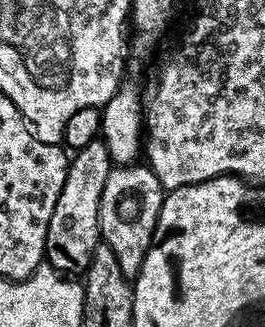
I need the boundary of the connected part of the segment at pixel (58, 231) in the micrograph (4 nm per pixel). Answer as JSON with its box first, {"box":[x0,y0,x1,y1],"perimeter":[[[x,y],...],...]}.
{"box":[44,138,111,274],"perimeter":[[[101,138],[93,140],[69,157],[64,190],[60,190],[60,198],[56,198],[56,210],[52,210],[46,235],[44,260],[54,267],[55,272],[82,274],[85,273],[88,262],[92,262],[92,250],[96,250],[100,242],[100,194],[104,194],[104,182],[108,182],[111,167],[110,151]]]}

